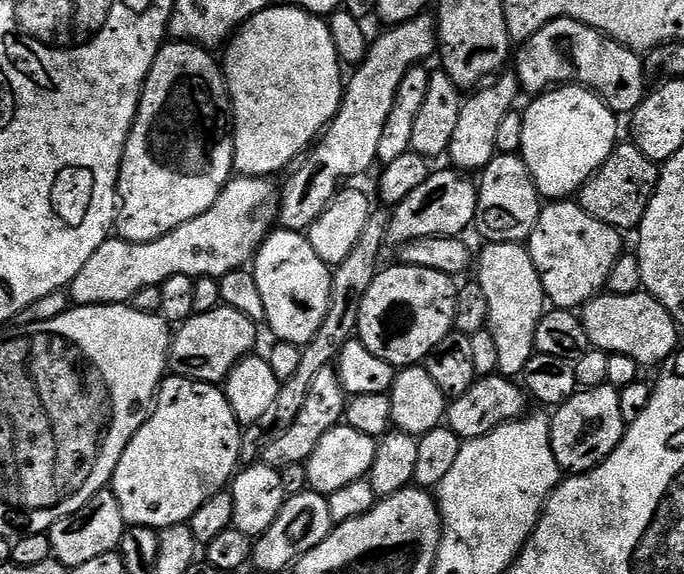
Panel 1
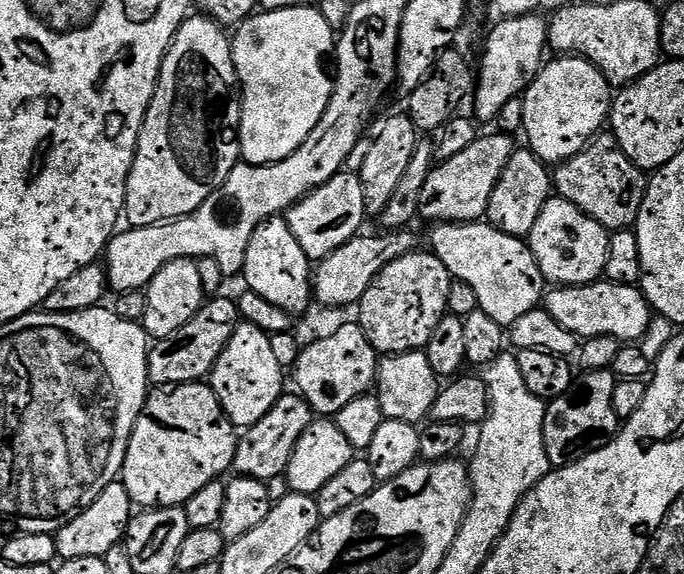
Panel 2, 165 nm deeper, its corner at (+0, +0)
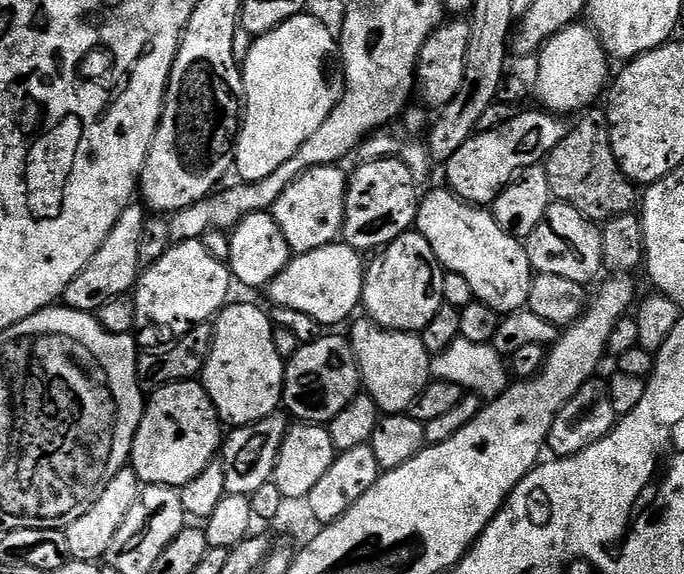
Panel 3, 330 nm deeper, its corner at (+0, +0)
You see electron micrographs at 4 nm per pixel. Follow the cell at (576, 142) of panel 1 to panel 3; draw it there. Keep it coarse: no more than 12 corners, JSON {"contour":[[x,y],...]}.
{"contour":[[584,22],[540,49],[534,92],[553,114],[583,113],[610,80]]}

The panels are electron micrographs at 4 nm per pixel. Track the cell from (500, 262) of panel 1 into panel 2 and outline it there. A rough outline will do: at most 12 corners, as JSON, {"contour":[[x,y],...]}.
{"contour":[[487,222],[437,223],[431,251],[511,326],[545,299],[531,248]]}

